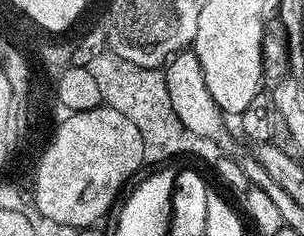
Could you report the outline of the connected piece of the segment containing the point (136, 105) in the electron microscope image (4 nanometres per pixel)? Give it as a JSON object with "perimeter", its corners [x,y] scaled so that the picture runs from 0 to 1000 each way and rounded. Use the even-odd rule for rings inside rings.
{"perimeter":[[[362,220],[319,237],[293,288],[319,335],[319,373],[332,373],[339,432],[398,475],[398,492],[438,508],[451,559],[464,559],[470,665],[487,691],[546,691],[572,653],[615,653],[648,619],[648,589],[602,538],[595,508],[582,508],[582,475],[569,475],[569,436],[556,424],[549,322],[533,292],[493,297],[441,280],[382,246]]]}

